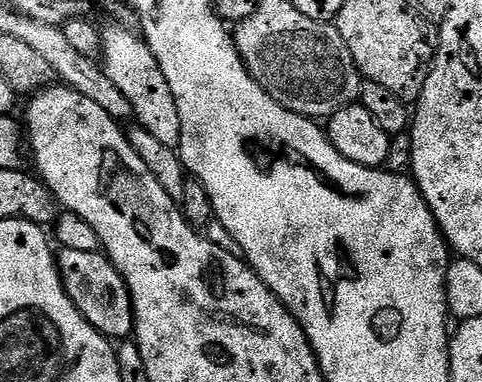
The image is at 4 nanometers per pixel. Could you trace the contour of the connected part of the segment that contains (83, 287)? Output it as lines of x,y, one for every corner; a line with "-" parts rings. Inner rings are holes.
61,249
55,255
57,271
65,286
65,292
71,301
87,317
91,326
110,341
125,341
133,335
133,298
129,286
125,283
109,260
109,256
96,251
95,253
82,253
76,249

